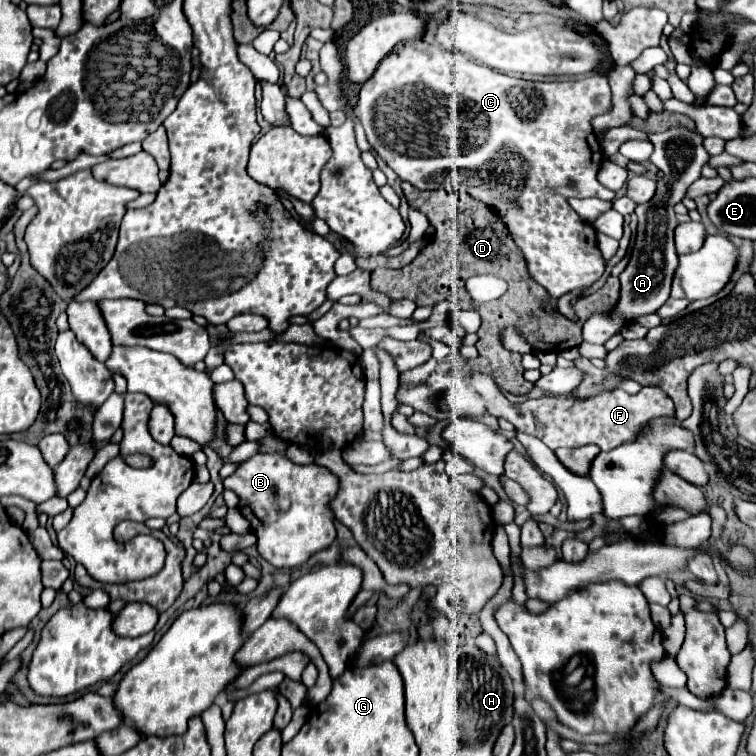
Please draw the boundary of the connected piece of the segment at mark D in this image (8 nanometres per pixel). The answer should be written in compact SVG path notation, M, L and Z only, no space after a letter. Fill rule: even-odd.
M470 196L462 198L458 212L460 212L460 216L458 216L458 232L460 232L462 244L460 244L460 258L456 260L456 268L450 272L450 276L452 276L450 290L456 294L456 298L470 300L470 296L468 296L468 292L464 288L464 282L470 276L478 276L478 274L500 276L510 286L508 292L500 300L486 302L486 304L482 304L478 308L478 314L482 316L482 326L476 332L480 336L480 340L476 342L478 358L470 360L470 366L476 372L490 374L496 380L496 384L500 386L500 390L504 390L504 392L528 394L532 390L532 384L528 384L522 374L512 374L512 370L514 372L522 370L522 364L520 364L522 356L520 354L512 354L512 352L508 352L502 346L500 332L506 326L516 326L516 328L520 328L524 338L528 338L528 342L536 350L542 350L542 352L564 352L564 350L570 350L570 348L578 348L582 344L582 324L594 312L608 312L618 302L620 282L618 282L616 276L610 276L606 280L606 284L598 292L586 294L586 296L581 296L575 301L573 307L576 310L576 315L578 319L584 320L578 320L578 322L556 320L552 312L542 312L542 302L548 300L548 292L540 284L536 284L532 280L532 276L528 274L526 260L524 260L520 248L514 244L504 220L500 218L500 214L494 208L474 200Z

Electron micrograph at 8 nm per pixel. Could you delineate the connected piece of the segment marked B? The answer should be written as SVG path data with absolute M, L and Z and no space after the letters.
M284 452L262 454L242 462L228 478L226 488L240 496L238 510L250 520L252 532L258 536L258 552L276 568L296 568L336 538L330 502L338 492L338 480L324 466L294 464Z

